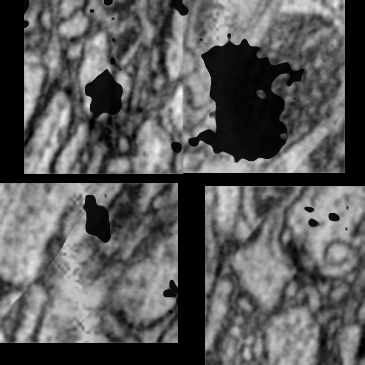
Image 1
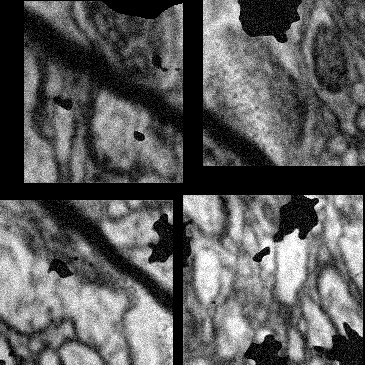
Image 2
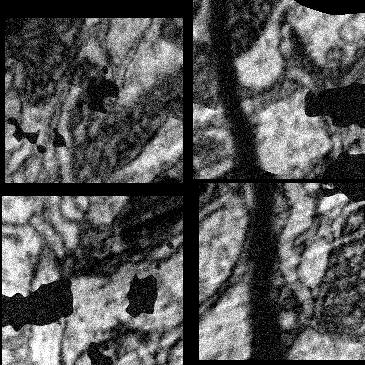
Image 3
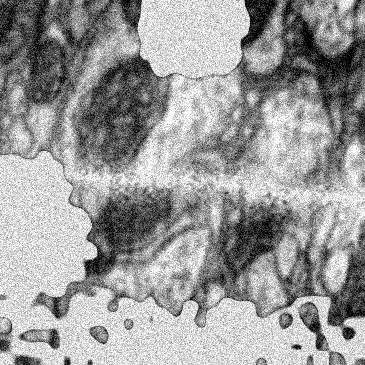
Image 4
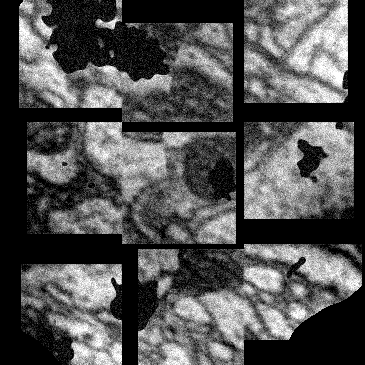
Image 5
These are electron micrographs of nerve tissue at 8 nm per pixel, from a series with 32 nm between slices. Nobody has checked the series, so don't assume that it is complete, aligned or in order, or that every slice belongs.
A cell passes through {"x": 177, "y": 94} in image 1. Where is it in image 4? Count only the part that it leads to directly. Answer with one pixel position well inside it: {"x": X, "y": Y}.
{"x": 335, "y": 271}

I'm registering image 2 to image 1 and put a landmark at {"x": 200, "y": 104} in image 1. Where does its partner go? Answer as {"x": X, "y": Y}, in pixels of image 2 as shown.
{"x": 350, "y": 129}

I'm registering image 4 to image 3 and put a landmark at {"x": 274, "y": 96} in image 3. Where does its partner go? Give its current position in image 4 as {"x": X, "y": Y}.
{"x": 278, "y": 86}

